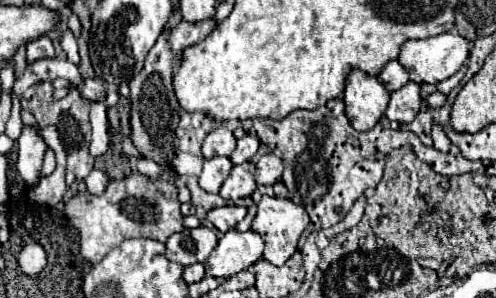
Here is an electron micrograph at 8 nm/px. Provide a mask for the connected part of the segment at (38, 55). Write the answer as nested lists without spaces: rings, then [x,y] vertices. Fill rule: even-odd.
[[[47,35],[27,43],[27,63],[33,63],[37,59],[49,59],[49,57],[55,57],[55,49]]]

